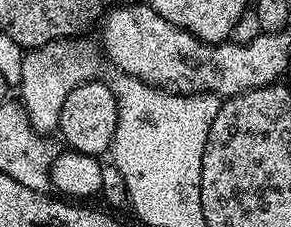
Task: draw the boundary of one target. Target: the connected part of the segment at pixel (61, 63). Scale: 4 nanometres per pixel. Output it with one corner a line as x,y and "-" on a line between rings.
52,43
26,54
23,66
19,69
19,93
21,104
27,111
31,127
36,133
51,135
58,130
61,119
61,107
75,85
94,78
95,65
91,61
79,58
79,49
75,43

